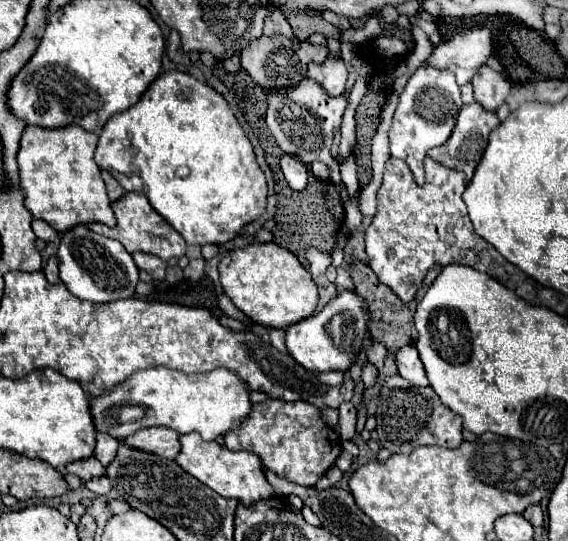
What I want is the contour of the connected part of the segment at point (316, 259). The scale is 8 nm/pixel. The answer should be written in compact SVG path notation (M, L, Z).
M309 248L305 252L309 262L309 271L313 278L324 274L331 264L331 257L328 253L322 253L315 248Z

